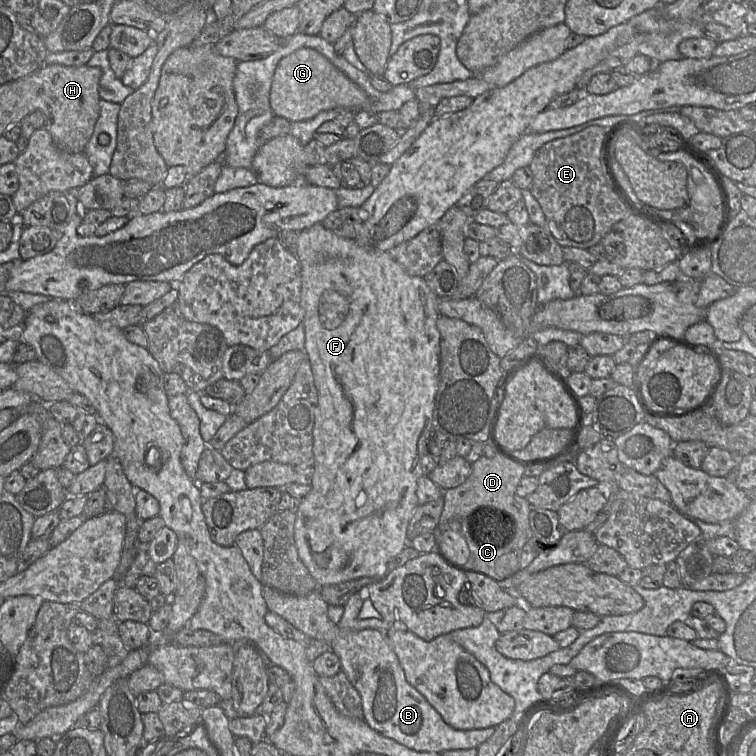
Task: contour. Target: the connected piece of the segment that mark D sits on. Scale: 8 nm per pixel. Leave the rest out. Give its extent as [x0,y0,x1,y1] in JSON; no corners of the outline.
[438,453,542,569]

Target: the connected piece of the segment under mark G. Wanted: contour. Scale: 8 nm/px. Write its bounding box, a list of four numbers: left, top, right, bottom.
[270,48,372,122]

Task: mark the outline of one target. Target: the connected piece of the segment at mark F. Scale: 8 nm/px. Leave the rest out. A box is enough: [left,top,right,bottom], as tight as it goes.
[294,223,440,586]

